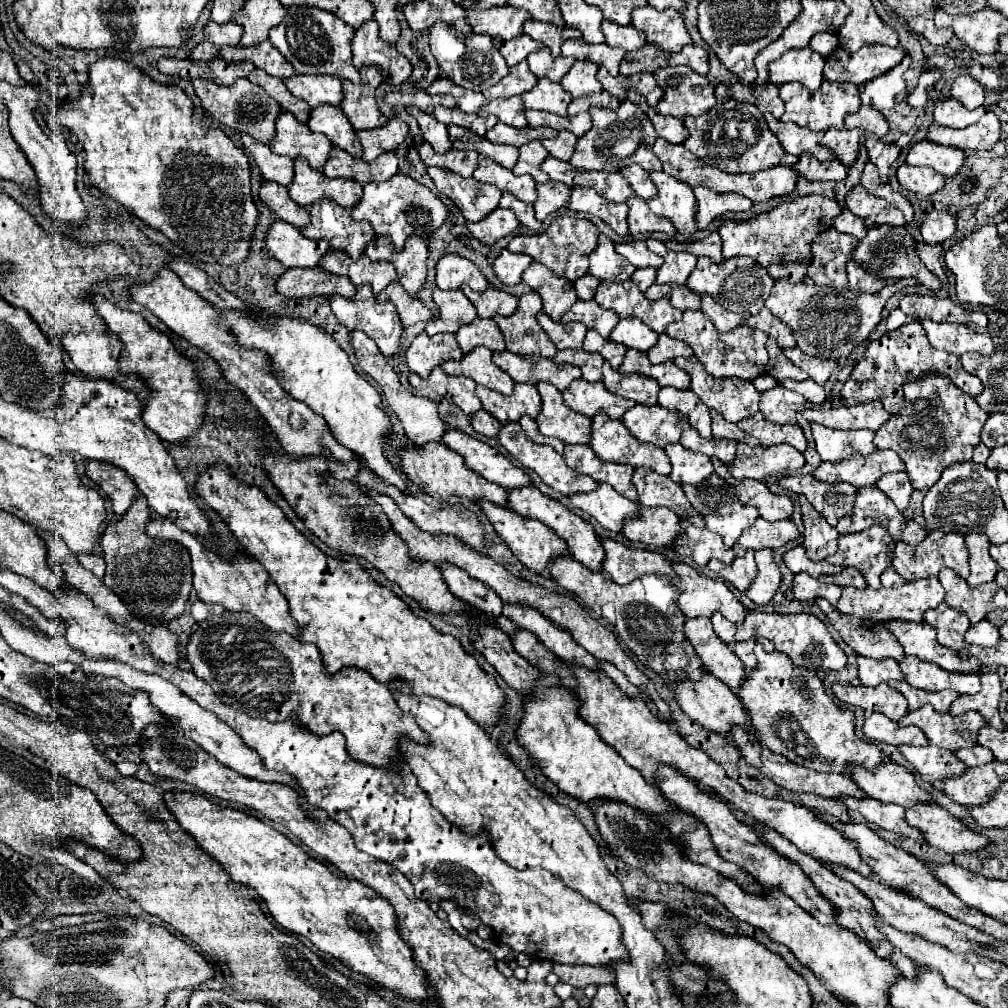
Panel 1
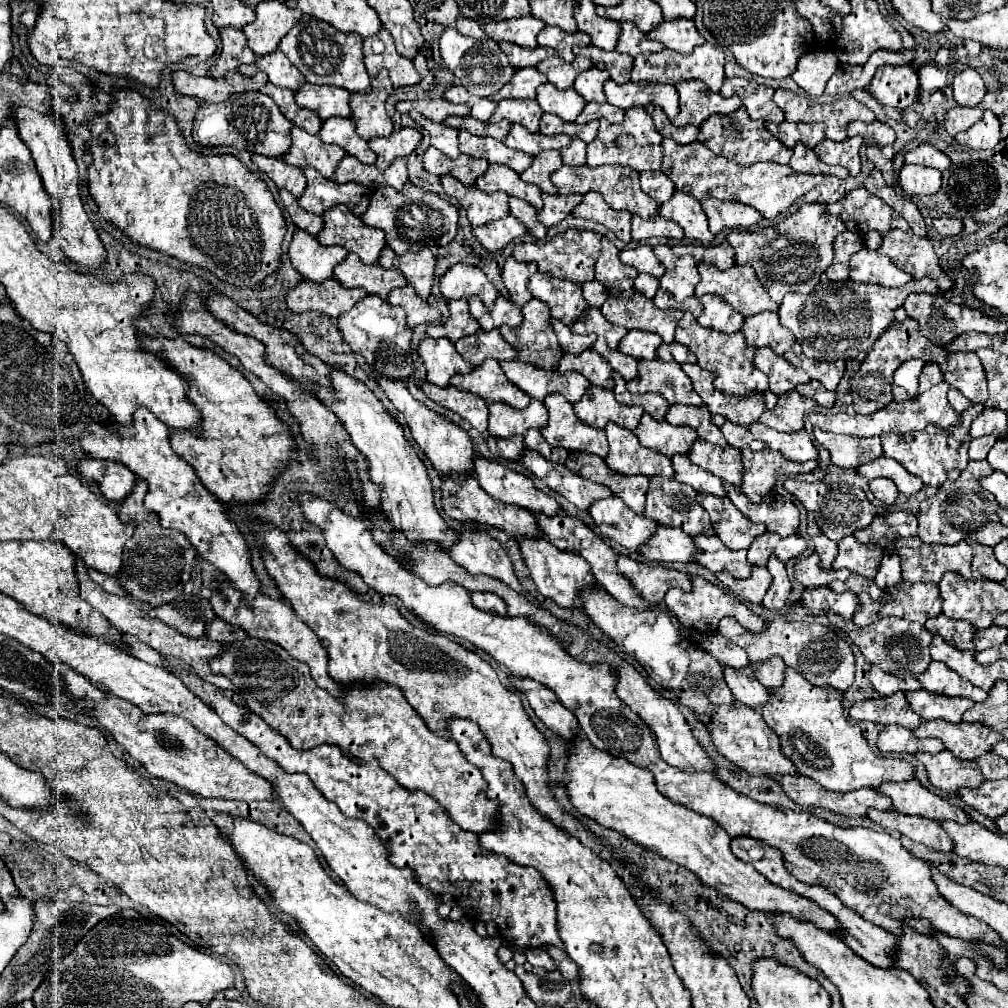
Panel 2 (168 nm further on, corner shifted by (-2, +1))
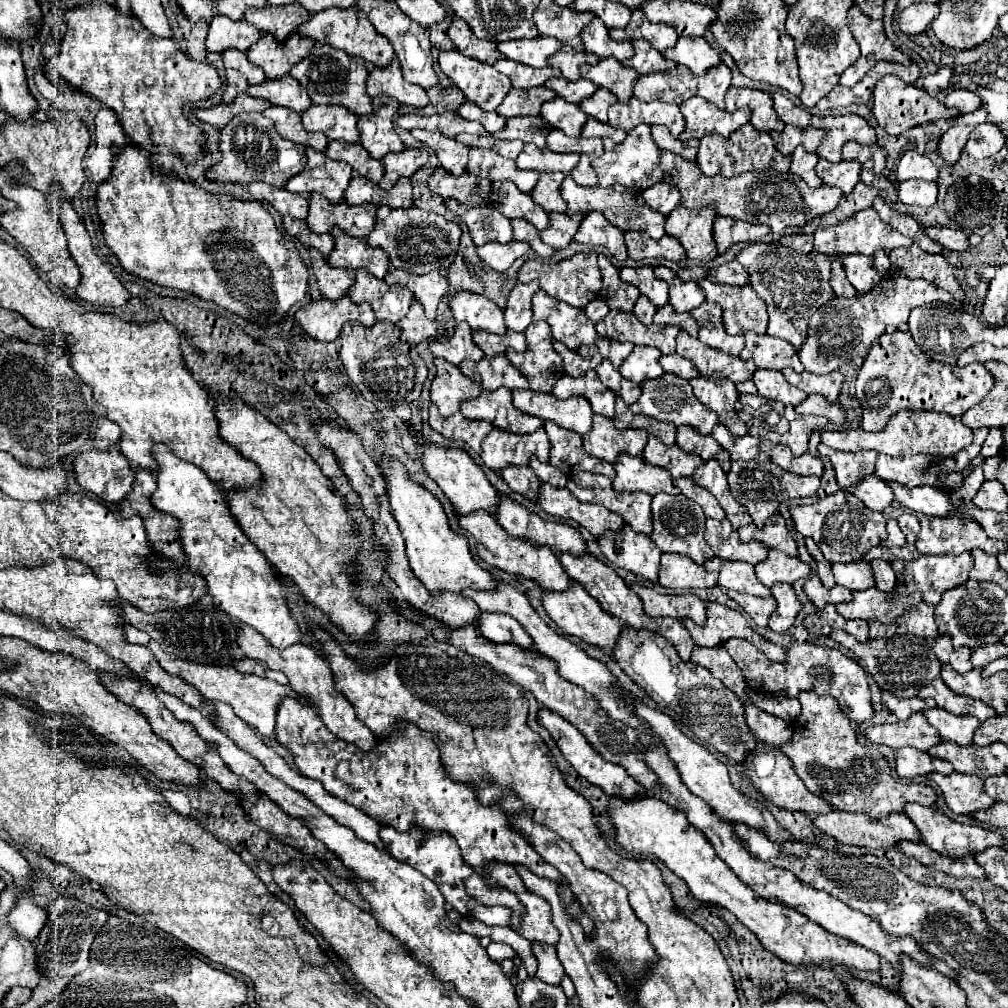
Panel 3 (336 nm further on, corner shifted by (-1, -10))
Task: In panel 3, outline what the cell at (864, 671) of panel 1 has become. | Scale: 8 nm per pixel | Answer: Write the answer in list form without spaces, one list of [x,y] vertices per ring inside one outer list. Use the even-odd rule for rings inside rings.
[[[881,691],[881,701],[883,705],[897,717],[897,719],[907,719],[913,711],[923,711],[925,707],[935,707],[933,699],[919,699],[919,697],[913,697],[913,699],[897,699],[895,695],[887,693],[887,691]]]

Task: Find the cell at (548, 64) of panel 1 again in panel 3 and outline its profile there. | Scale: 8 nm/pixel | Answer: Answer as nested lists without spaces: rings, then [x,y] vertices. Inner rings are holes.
[[[553,77],[545,81],[545,87],[557,91],[557,95],[569,103],[579,103],[581,99],[589,97],[597,85],[589,79],[577,79],[577,81],[569,81],[565,77]]]

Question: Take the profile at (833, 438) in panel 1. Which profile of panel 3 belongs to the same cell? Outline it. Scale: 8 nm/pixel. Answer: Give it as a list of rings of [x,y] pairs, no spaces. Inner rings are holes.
[[[819,445],[821,457],[827,457],[833,463],[835,479],[839,487],[849,489],[857,485],[867,475],[875,473],[875,457],[877,451],[859,451],[859,453],[837,453],[831,447]]]

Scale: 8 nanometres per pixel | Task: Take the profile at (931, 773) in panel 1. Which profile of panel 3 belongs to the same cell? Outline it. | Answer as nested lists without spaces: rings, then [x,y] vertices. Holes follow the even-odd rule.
[[[953,771],[951,775],[929,773],[927,779],[931,779],[939,787],[939,791],[945,797],[947,807],[953,813],[973,815],[975,811],[987,809],[995,803],[995,799],[991,799],[985,793],[983,781],[977,779],[975,775],[961,775],[961,773]]]

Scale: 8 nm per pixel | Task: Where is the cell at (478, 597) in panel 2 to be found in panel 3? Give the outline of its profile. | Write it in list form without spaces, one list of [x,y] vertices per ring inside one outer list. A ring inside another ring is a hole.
[[[479,613],[479,631],[483,637],[495,643],[517,643],[525,649],[533,643],[525,629],[515,619],[509,619],[509,615]]]

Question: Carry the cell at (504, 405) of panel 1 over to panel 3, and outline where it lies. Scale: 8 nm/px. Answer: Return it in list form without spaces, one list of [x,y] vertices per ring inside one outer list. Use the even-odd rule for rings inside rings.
[[[489,431],[483,439],[483,463],[493,471],[501,471],[507,465],[527,465],[531,455],[537,455],[539,461],[549,459],[549,437],[541,431],[529,435],[509,435],[509,431]]]

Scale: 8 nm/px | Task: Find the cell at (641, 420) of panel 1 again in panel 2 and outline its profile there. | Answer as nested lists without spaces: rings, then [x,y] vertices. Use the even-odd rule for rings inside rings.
[[[642,416],[642,424],[634,430],[640,444],[654,448],[660,454],[672,458],[674,454],[688,454],[692,444],[698,440],[692,428],[678,428],[670,422],[654,420],[652,416]]]

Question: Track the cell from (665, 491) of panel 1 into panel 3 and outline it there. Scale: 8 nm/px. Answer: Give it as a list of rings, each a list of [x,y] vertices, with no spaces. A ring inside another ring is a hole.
[[[661,493],[661,495],[653,497],[651,513],[653,513],[651,539],[655,541],[655,545],[661,551],[665,551],[665,553],[683,553],[699,565],[703,565],[705,559],[713,557],[713,551],[705,543],[705,537],[703,537],[705,513],[701,511],[701,507],[697,507],[697,503],[693,503],[693,499],[689,499],[685,495],[665,495],[665,493]]]

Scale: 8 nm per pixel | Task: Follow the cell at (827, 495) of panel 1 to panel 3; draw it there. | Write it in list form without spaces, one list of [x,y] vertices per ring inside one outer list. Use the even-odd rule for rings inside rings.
[[[839,489],[837,493],[827,495],[825,499],[819,499],[813,505],[793,505],[789,507],[789,513],[795,521],[797,531],[803,537],[811,537],[829,563],[859,561],[871,547],[887,539],[883,513],[869,511],[865,503],[861,503],[845,489]]]

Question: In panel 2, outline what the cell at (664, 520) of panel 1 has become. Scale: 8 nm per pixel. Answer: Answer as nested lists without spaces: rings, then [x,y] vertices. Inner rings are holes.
[[[658,528],[642,546],[642,556],[650,562],[696,562],[698,548],[680,528]]]

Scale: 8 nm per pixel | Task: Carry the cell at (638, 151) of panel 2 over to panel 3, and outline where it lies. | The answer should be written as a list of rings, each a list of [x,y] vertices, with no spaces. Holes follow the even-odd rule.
[[[637,125],[633,131],[627,133],[623,143],[613,143],[609,137],[603,139],[605,153],[591,163],[593,171],[597,173],[599,185],[601,187],[611,187],[611,185],[623,185],[631,189],[647,189],[653,183],[663,181],[663,171],[659,167],[659,147],[655,145],[651,137],[649,125]]]

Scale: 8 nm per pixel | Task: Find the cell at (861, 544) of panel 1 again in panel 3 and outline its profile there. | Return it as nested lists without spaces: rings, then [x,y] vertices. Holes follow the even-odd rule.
[[[863,559],[857,561],[857,563],[837,563],[837,565],[833,565],[833,575],[835,575],[837,585],[843,585],[851,591],[865,591],[869,587],[875,587],[873,569]]]

